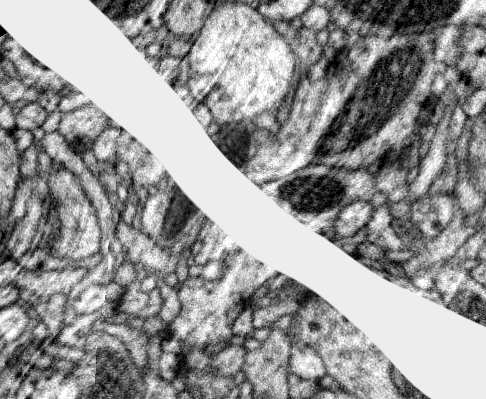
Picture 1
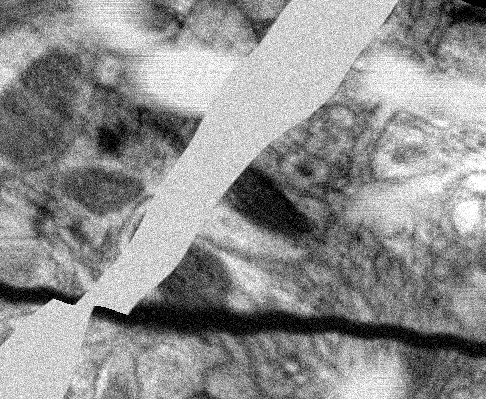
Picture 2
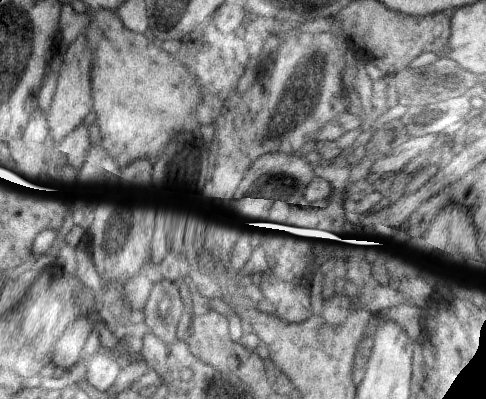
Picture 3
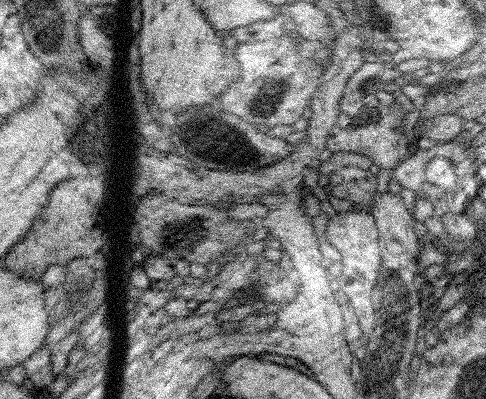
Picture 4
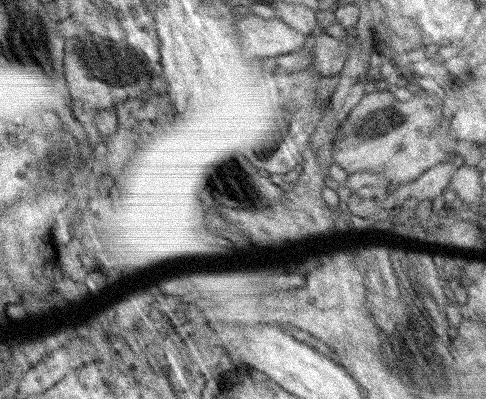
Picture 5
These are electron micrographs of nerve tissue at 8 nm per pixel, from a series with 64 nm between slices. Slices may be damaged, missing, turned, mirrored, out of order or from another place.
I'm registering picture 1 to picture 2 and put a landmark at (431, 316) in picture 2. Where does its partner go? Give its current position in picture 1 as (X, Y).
(59, 383)

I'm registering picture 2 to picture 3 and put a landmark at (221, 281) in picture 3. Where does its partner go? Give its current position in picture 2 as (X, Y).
(338, 268)

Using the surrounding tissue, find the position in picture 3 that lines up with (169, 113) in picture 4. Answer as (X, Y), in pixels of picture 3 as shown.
(181, 114)

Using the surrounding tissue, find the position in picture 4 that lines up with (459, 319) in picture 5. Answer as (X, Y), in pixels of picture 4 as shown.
(420, 361)

